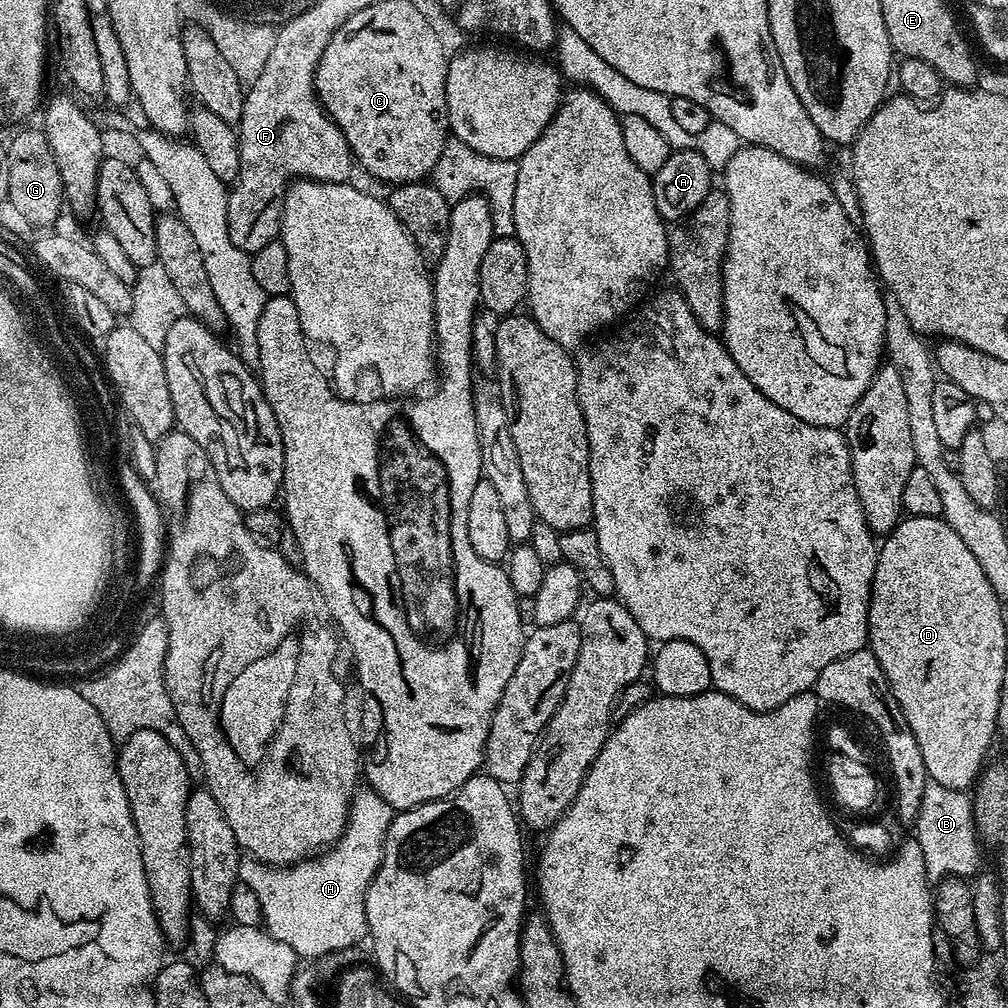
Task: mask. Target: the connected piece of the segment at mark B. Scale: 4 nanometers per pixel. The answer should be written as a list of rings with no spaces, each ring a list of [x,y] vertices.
[[[929,780],[926,790],[922,790],[922,806],[918,806],[914,831],[918,846],[922,846],[929,881],[939,882],[948,876],[972,878],[980,872],[982,840],[976,830],[974,800],[967,791],[950,790]]]

